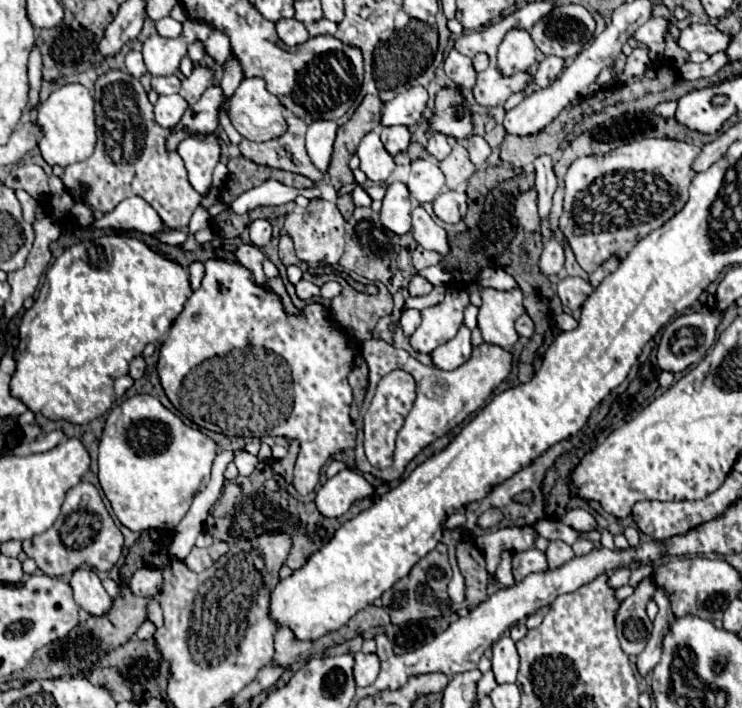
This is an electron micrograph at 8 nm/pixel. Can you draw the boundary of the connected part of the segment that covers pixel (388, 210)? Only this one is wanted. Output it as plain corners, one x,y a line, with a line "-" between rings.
390,182
386,186
386,196
382,200
382,210
380,210
382,224
396,234
406,234
412,228
410,212
412,212
412,204
406,184

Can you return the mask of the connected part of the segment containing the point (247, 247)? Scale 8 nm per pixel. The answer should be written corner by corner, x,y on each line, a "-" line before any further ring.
240,244
236,250
234,250
234,256
236,260
248,268
252,272
252,278
258,282
258,284
264,284
266,282
266,276
264,276
264,270
262,270
262,260
264,260
264,254
252,246
252,244

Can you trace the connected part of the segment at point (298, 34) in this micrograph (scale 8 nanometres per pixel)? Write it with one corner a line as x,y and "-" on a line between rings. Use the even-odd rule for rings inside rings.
280,20
276,22
276,32
286,46
298,46
308,40
308,30
298,20

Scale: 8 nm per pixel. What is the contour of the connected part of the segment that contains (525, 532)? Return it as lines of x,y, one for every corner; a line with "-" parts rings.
502,528
478,536
475,544
486,558
486,570
494,574
502,560
502,552
507,550
513,554
530,550
536,538
538,532
534,528

